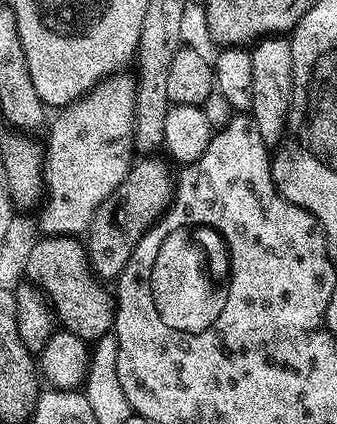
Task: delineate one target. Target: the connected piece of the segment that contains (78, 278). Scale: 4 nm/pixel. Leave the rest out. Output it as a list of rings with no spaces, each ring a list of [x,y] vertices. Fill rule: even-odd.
[[[44,235],[39,239],[41,241],[34,242],[24,257],[23,276],[44,292],[55,312],[55,320],[67,332],[89,343],[113,332],[116,298],[113,290],[104,286],[107,284],[88,262],[85,242],[76,235]]]

